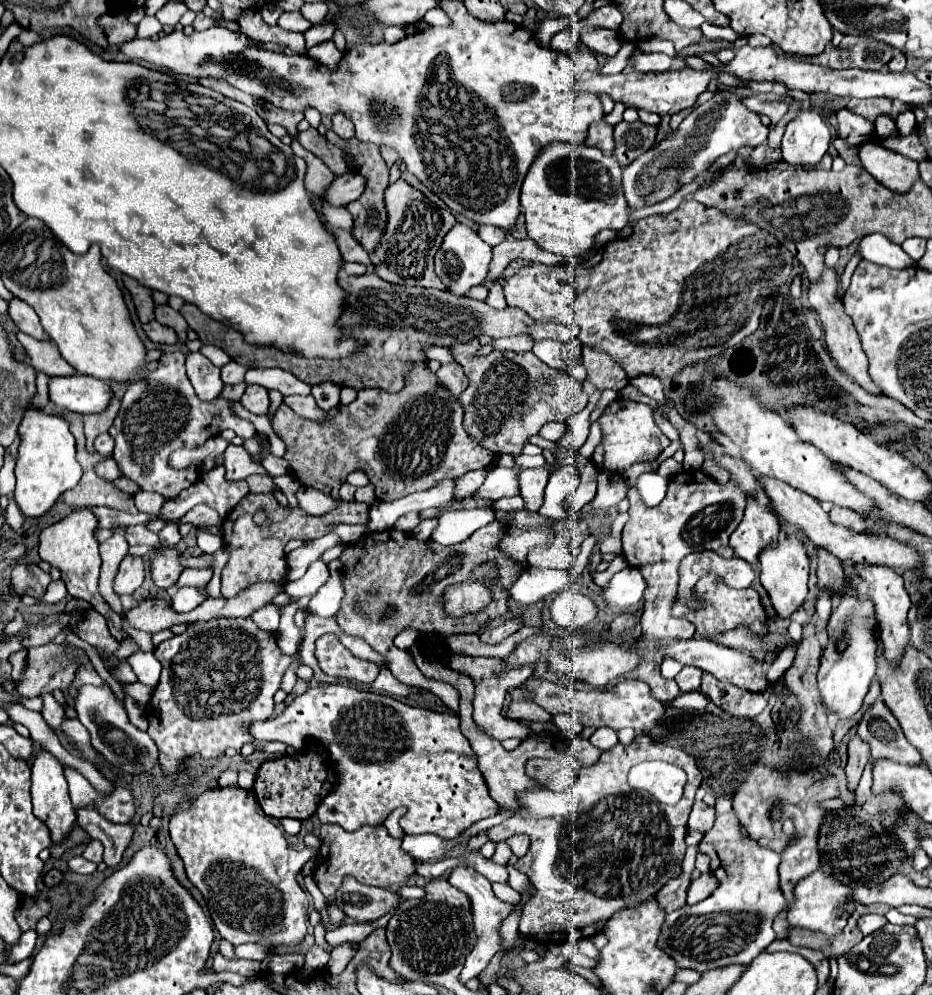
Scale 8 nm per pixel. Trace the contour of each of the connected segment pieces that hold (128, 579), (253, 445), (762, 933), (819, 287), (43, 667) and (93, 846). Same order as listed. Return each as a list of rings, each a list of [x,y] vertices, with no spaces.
[[[126,556],[116,572],[114,590],[116,594],[132,594],[144,582],[144,562],[142,558]]]
[[[254,434],[250,440],[244,440],[244,448],[250,452],[250,456],[256,460],[256,462],[262,462],[264,460],[264,454],[262,454],[262,448],[266,446],[268,442],[264,440],[264,434]]]
[[[734,812],[722,814],[716,818],[714,826],[706,832],[706,836],[700,842],[700,852],[708,854],[712,858],[712,872],[718,878],[718,888],[702,902],[694,906],[682,906],[666,916],[666,922],[662,926],[662,934],[658,940],[658,946],[670,954],[680,968],[692,968],[698,972],[708,972],[714,968],[724,968],[730,964],[750,964],[774,938],[772,920],[776,914],[780,914],[786,906],[786,900],[778,888],[778,864],[780,856],[772,852],[770,848],[760,848],[754,840],[744,838],[738,832],[738,818]]]
[[[824,266],[822,270],[822,276],[814,282],[810,282],[808,286],[808,302],[810,306],[818,312],[820,316],[820,322],[822,322],[822,328],[824,328],[824,342],[826,342],[826,348],[830,352],[830,356],[836,360],[836,364],[848,374],[852,376],[866,392],[870,394],[880,394],[880,390],[874,386],[874,382],[870,380],[868,376],[868,360],[864,356],[864,350],[860,346],[860,338],[858,338],[858,332],[852,324],[852,320],[848,318],[840,298],[838,298],[838,274],[834,268],[828,268]]]
[[[46,644],[28,650],[28,656],[32,658],[32,668],[28,668],[28,674],[24,674],[20,684],[16,684],[16,696],[40,698],[44,692],[52,694],[56,688],[62,690],[72,682],[76,666],[68,660],[62,660],[58,664],[58,652],[60,646],[56,644]]]
[[[92,840],[88,846],[86,846],[86,850],[84,850],[84,858],[86,860],[90,860],[90,862],[94,862],[94,864],[100,864],[102,862],[102,844],[100,842],[96,842],[96,840]]]

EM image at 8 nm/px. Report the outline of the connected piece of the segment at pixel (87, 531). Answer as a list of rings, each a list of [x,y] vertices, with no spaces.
[[[88,508],[74,510],[64,520],[48,526],[40,534],[40,558],[46,560],[52,568],[58,568],[62,574],[62,580],[68,588],[68,594],[74,598],[82,598],[90,602],[92,608],[96,608],[108,622],[108,630],[116,640],[123,640],[128,637],[125,632],[122,616],[110,610],[110,606],[104,602],[104,598],[98,592],[98,570],[100,570],[100,556],[98,556],[98,542],[94,538],[96,532],[96,516]]]

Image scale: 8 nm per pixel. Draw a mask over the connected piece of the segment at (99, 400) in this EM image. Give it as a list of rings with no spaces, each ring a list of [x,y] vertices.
[[[78,374],[50,380],[50,400],[70,412],[100,414],[108,408],[112,396],[110,384],[92,376]]]

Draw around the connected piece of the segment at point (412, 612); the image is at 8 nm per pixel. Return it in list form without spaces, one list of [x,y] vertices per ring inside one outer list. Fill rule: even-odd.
[[[498,520],[478,528],[468,540],[454,544],[454,546],[442,546],[434,542],[432,538],[416,540],[408,532],[402,530],[384,530],[384,532],[370,532],[366,538],[362,538],[356,544],[346,544],[344,552],[340,554],[340,562],[344,566],[346,578],[344,578],[344,598],[340,604],[340,610],[336,612],[336,622],[340,622],[340,628],[346,634],[364,638],[376,652],[388,658],[392,674],[404,682],[418,688],[426,688],[432,694],[436,694],[448,708],[458,712],[458,694],[452,686],[446,686],[436,680],[428,680],[410,660],[410,656],[404,650],[398,650],[392,640],[398,632],[404,628],[416,628],[424,634],[474,634],[482,630],[490,620],[496,620],[508,612],[508,600],[510,600],[510,586],[518,580],[518,576],[524,570],[524,564],[508,558],[504,550],[500,550],[500,538],[506,534],[508,528],[500,524]],[[480,562],[496,562],[500,568],[500,584],[494,592],[494,598],[490,606],[486,606],[478,614],[470,614],[466,618],[448,618],[442,612],[442,592],[448,584],[458,584],[470,576],[470,570],[478,566]],[[366,592],[378,592],[378,596],[366,598]]]

